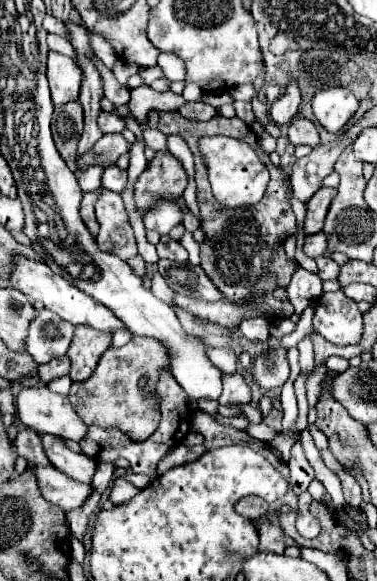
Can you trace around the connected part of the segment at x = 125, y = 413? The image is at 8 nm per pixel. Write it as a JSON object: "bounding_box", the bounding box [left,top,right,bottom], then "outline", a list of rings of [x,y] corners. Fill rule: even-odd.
{"bounding_box":[69,336,167,440],"outline":[[[135,336],[129,344],[121,348],[109,348],[101,356],[95,372],[83,380],[73,382],[69,392],[69,402],[79,414],[79,418],[91,426],[99,424],[103,428],[117,426],[133,440],[149,438],[159,422],[159,406],[153,402],[155,384],[159,382],[159,372],[167,370],[167,348],[159,344],[159,340],[151,340],[145,336]],[[149,376],[147,390],[139,388],[139,378]]]}

